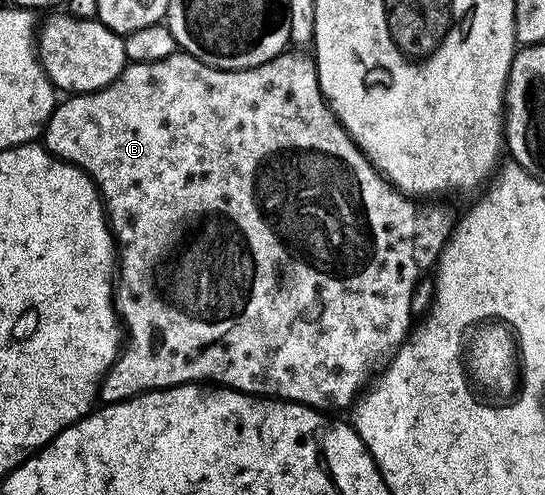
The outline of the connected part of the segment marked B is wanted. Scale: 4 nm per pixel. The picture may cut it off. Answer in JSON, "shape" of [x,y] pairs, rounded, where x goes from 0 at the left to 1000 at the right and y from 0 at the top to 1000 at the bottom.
{"shape":[[[321,103],[308,111],[308,119],[286,119],[272,127],[242,123],[226,139],[222,152],[204,172],[193,172],[189,180],[178,180],[174,188],[139,188],[106,208],[92,238],[81,255],[81,291],[97,317],[108,317],[112,325],[132,329],[147,337],[172,366],[180,380],[180,392],[187,398],[187,410],[194,424],[202,467],[213,489],[213,622],[218,642],[228,659],[228,695],[215,729],[187,764],[180,782],[178,808],[187,818],[211,818],[222,810],[233,810],[259,794],[270,794],[275,786],[312,786],[319,778],[345,778],[350,774],[391,774],[400,782],[439,786],[444,794],[462,794],[484,802],[499,802],[521,810],[539,810],[547,818],[567,818],[569,824],[585,830],[607,830],[606,826],[635,826],[655,812],[661,796],[673,784],[675,772],[706,739],[708,731],[728,713],[738,691],[745,687],[756,665],[756,596],[763,586],[765,568],[783,558],[802,537],[804,517],[815,507],[828,471],[837,453],[835,432],[826,432],[804,410],[783,410],[774,402],[761,402],[725,382],[672,319],[672,311],[639,273],[633,257],[620,246],[620,234],[606,222],[604,208],[594,200],[583,166],[583,137],[576,131],[576,117],[567,105],[538,107],[527,103],[492,119],[492,127],[477,127],[470,135],[453,139],[398,139],[374,129],[349,107]]]}

